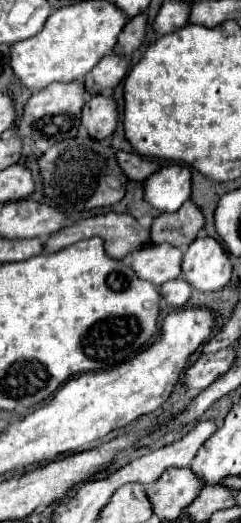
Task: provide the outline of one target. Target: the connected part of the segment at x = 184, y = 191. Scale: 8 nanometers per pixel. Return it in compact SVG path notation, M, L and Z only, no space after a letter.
M181 163L163 165L153 177L145 179L143 187L145 187L145 201L151 207L159 209L161 213L165 213L165 211L173 213L191 197L191 169L187 165L181 165Z

